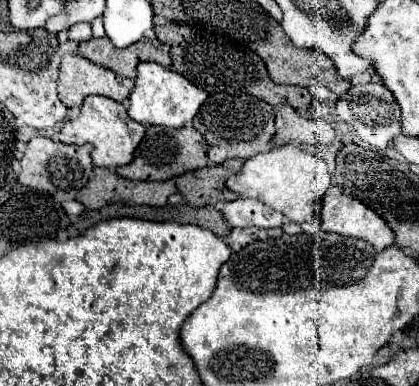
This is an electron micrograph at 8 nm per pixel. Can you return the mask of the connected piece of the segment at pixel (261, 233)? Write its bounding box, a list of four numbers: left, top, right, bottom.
[227,227,283,247]

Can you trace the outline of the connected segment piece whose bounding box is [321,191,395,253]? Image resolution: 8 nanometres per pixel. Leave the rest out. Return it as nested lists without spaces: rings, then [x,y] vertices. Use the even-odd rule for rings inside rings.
[[[329,191],[325,195],[321,219],[327,233],[363,239],[371,243],[377,253],[395,243],[393,231],[373,209],[343,193],[333,195],[333,191]]]

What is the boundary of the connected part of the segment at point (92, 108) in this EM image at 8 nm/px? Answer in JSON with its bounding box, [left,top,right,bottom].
[59,95,143,167]

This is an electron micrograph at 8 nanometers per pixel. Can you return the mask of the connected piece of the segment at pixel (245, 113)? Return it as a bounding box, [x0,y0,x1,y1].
[193,93,275,163]

